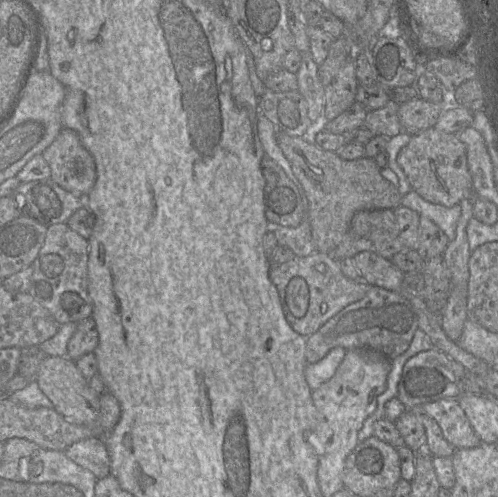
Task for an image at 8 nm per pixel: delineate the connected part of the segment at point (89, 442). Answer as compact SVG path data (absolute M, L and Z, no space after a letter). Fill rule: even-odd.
M87 438L69 446L65 455L91 471L97 479L110 475L110 457L104 438Z

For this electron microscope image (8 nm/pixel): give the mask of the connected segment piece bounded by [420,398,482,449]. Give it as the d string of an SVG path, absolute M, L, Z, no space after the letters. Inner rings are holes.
M445 398L426 403L420 410L438 423L444 438L455 449L474 448L482 443L458 399Z

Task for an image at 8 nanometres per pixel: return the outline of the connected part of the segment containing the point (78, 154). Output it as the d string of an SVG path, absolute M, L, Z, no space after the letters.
M62 128L42 156L51 169L50 178L63 189L82 197L93 189L96 165L75 131Z

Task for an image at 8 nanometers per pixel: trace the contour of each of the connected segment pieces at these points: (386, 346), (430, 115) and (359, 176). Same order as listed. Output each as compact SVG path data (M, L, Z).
M371 286L361 300L342 309L314 334L306 337L306 361L308 364L316 363L335 347L371 349L392 360L408 349L417 329L417 316L407 299L396 292Z
M412 99L398 107L398 118L404 132L416 134L436 125L444 106L423 100Z
M278 132L277 143L306 192L312 240L318 252L333 253L357 212L401 206L402 195L398 188L381 175L381 169L374 159L344 160L336 152L326 151L316 145L311 135L296 137Z

